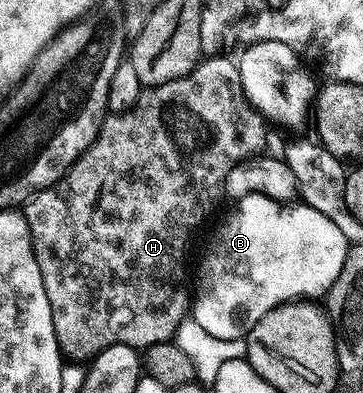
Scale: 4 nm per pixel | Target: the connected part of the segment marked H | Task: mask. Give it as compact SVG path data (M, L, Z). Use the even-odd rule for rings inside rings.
M202 58L197 67L191 69L191 73L167 81L163 85L144 88L136 105L131 109L106 114L95 141L73 162L69 172L55 185L35 193L25 200L23 214L31 229L35 257L39 261L39 273L43 273L43 285L47 289L47 301L51 301L55 337L61 347L62 356L69 358L70 355L73 358L70 360L85 361L116 343L131 345L138 349L148 349L154 347L156 343L167 343L176 336L182 321L190 314L191 295L187 290L187 283L185 287L185 246L188 245L189 238L198 232L199 228L195 226L195 221L204 224L207 219L206 215L199 215L199 213L203 213L199 209L203 205L197 201L203 201L209 191L217 191L216 189L207 189L207 187L224 184L227 173L231 173L231 169L227 169L225 172L223 169L225 165L234 167L242 163L244 159L252 159L254 155L262 154L266 150L265 126L267 126L267 120L251 105L251 101L243 89L243 81L239 77L236 62L232 58L230 60L221 58ZM195 135L199 135L199 139L203 139L205 143L213 143L213 139L215 139L215 145L209 151L203 151L195 157L195 167L193 167L193 171L189 171L189 181L191 181L189 189L179 189L179 183L173 183L173 181L179 181L177 157L181 157L181 153L195 153Z

